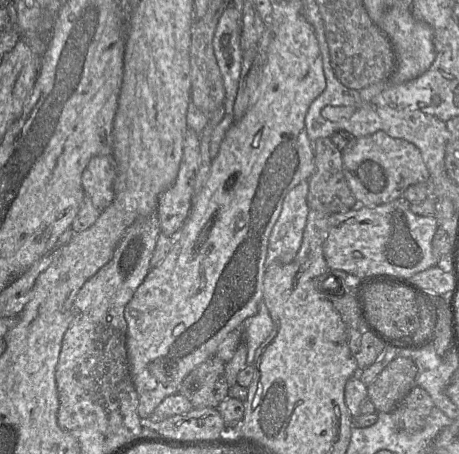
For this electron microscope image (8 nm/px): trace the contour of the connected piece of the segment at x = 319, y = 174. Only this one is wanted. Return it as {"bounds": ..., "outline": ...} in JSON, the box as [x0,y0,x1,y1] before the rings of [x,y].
{"bounds":[308,138,359,213],"outline":[[[330,138],[313,142],[315,170],[308,179],[309,209],[323,213],[347,212],[359,205],[343,173],[342,152]]]}

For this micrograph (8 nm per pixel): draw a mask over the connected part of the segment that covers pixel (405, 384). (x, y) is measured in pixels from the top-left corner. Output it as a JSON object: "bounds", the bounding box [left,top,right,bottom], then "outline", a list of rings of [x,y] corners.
{"bounds":[368,357,418,413],"outline":[[[406,357],[392,360],[375,380],[368,385],[368,399],[372,401],[376,412],[392,413],[404,397],[415,387],[418,368],[415,362]]]}

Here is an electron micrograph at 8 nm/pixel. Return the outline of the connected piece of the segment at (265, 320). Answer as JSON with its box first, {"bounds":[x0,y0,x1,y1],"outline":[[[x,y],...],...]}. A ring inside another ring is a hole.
{"bounds":[240,300,273,365],"outline":[[[264,300],[260,301],[257,314],[247,318],[240,329],[248,347],[246,362],[252,365],[256,350],[273,330],[273,320]]]}

